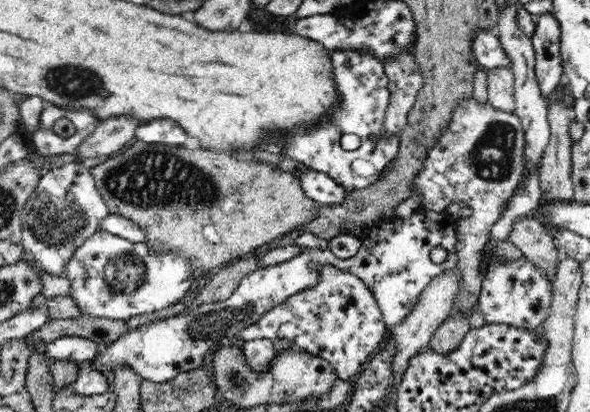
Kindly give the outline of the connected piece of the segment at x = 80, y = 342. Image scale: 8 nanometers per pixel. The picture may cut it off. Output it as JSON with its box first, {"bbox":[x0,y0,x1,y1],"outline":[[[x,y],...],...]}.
{"bbox":[42,336,97,365],"outline":[[[65,336],[48,344],[42,356],[44,359],[66,359],[80,365],[82,361],[92,361],[95,358],[97,347],[94,341],[82,337]]]}

